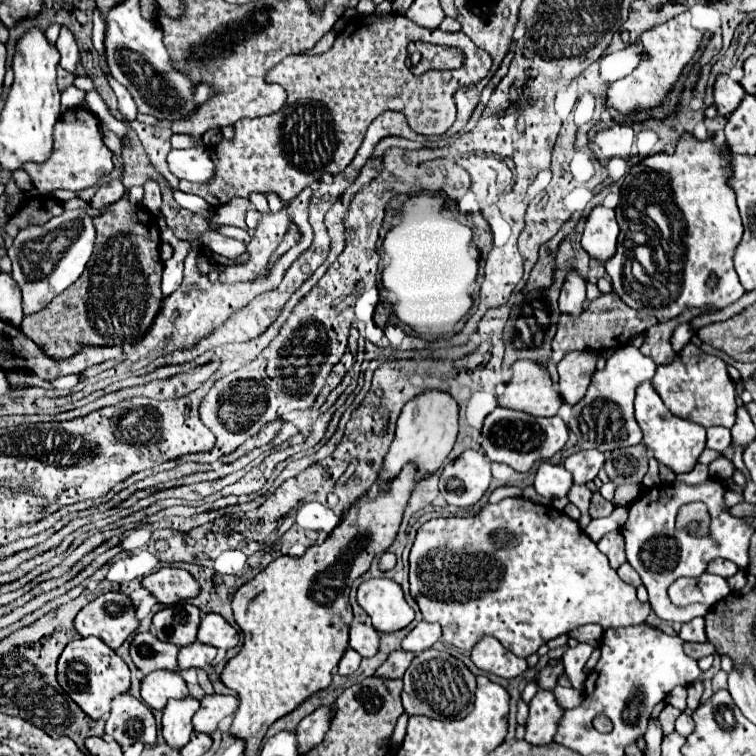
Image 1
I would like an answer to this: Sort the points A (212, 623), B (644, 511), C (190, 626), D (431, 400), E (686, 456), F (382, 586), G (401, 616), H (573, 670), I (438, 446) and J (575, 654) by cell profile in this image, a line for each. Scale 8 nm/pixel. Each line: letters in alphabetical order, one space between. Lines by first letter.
A
B
C
D I
E
F G
H J

